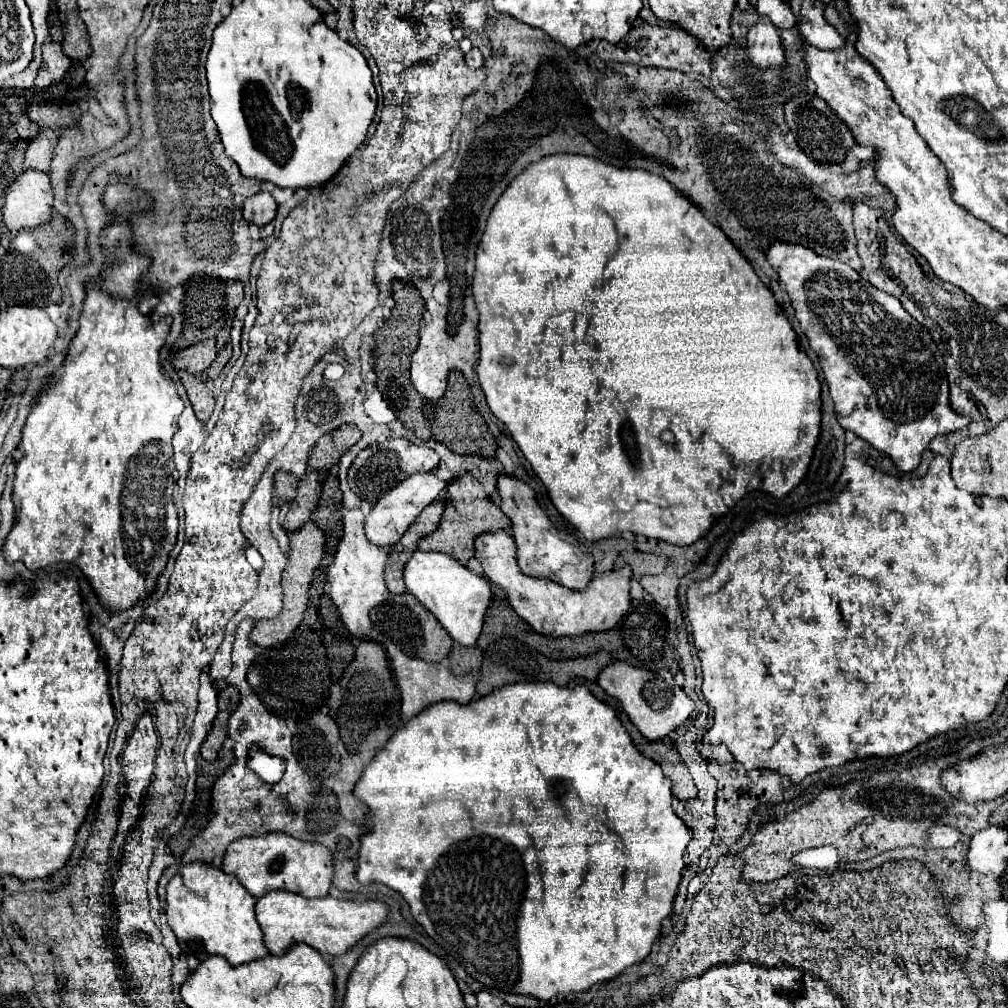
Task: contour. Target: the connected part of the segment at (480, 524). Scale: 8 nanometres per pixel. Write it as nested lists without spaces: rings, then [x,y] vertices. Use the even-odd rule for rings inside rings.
[[[464,473],[462,477],[454,479],[448,485],[446,499],[448,499],[448,507],[444,509],[444,519],[440,521],[440,527],[436,533],[420,539],[420,543],[418,543],[420,551],[446,553],[452,559],[456,559],[458,563],[466,565],[474,557],[474,539],[478,535],[512,527],[510,519],[492,503],[492,499],[484,493],[482,485],[470,473]]]

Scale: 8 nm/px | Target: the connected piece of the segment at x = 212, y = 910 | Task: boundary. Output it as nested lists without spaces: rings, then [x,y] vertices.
[[[188,863],[182,865],[178,875],[168,883],[166,891],[166,915],[168,925],[178,937],[178,945],[188,953],[194,955],[198,961],[204,961],[210,955],[224,957],[230,965],[242,965],[256,959],[264,959],[270,955],[268,947],[264,945],[264,933],[254,917],[256,897],[252,897],[234,875],[226,875],[222,869],[204,863]]]

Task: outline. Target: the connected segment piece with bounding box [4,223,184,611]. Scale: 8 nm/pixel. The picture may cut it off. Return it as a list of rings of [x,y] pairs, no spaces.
[[[112,223],[108,231],[104,231],[104,247],[112,251],[112,263],[108,263],[108,271],[102,273],[100,283],[92,283],[86,289],[86,303],[80,315],[80,329],[76,337],[70,343],[70,351],[64,359],[64,365],[54,373],[54,377],[48,383],[48,389],[40,393],[36,399],[36,407],[26,419],[26,425],[22,429],[22,441],[20,441],[20,453],[22,459],[16,463],[16,479],[14,479],[14,507],[16,507],[16,523],[12,531],[4,539],[4,559],[8,563],[22,561],[30,571],[38,571],[46,565],[54,563],[74,563],[80,567],[80,571],[88,577],[94,593],[98,595],[98,601],[108,611],[126,611],[134,607],[140,599],[146,599],[158,583],[158,577],[164,573],[168,555],[172,547],[176,545],[178,535],[178,515],[172,501],[172,485],[174,485],[174,459],[172,459],[172,437],[178,431],[178,417],[184,409],[184,403],[176,391],[176,385],[162,375],[160,371],[160,347],[164,345],[172,319],[160,319],[158,323],[152,323],[148,315],[138,313],[138,297],[132,295],[132,287],[136,287],[136,279],[144,275],[148,267],[144,267],[144,259],[136,259],[132,251],[128,251],[128,227],[120,227],[120,223]]]

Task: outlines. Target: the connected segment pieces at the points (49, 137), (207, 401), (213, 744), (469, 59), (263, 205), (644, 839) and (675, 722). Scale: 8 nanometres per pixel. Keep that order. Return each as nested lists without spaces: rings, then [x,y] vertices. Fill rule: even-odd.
[[[40,129],[40,135],[30,141],[26,149],[26,159],[24,159],[24,169],[36,169],[50,173],[50,161],[52,161],[52,151],[58,145],[60,131],[54,129]]]
[[[180,371],[178,373],[182,385],[186,387],[186,393],[188,393],[188,399],[194,407],[194,413],[198,417],[198,421],[206,423],[212,415],[212,409],[214,409],[214,395],[212,391],[208,389],[206,383],[202,383],[196,375],[192,373],[186,373],[186,371]]]
[[[220,703],[220,713],[216,715],[214,725],[212,725],[212,731],[210,731],[206,743],[200,749],[200,753],[202,753],[202,757],[206,761],[214,761],[218,757],[218,751],[220,751],[220,747],[222,747],[226,735],[228,735],[228,719],[230,719],[230,715],[232,713],[222,715],[222,703]]]
[[[472,47],[472,51],[466,53],[466,63],[468,63],[470,69],[482,69],[482,65],[484,65],[484,57],[482,57],[480,49]]]
[[[260,191],[260,193],[252,195],[244,203],[242,217],[248,223],[254,223],[258,227],[264,227],[264,225],[268,225],[276,217],[276,209],[278,209],[278,205],[276,205],[274,197],[268,191]]]
[[[514,683],[494,689],[490,695],[468,705],[432,705],[412,717],[392,735],[386,747],[376,753],[376,759],[364,769],[364,775],[356,785],[356,797],[372,811],[364,821],[366,829],[360,835],[356,879],[362,885],[382,883],[398,891],[408,901],[414,919],[424,931],[482,985],[542,1001],[588,991],[592,985],[618,977],[626,967],[640,963],[650,955],[652,945],[660,935],[662,921],[672,913],[672,903],[682,879],[682,855],[690,843],[690,829],[686,829],[672,811],[668,777],[660,771],[658,763],[652,763],[638,753],[614,709],[598,701],[586,687],[566,689],[554,683]],[[558,781],[568,789],[562,795],[554,787]]]
[[[614,661],[598,675],[598,685],[622,703],[630,721],[648,741],[660,741],[668,737],[668,733],[678,729],[694,711],[694,703],[680,687],[676,687],[668,671],[650,673],[646,669],[636,669],[624,661]]]

